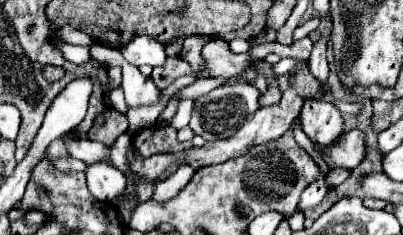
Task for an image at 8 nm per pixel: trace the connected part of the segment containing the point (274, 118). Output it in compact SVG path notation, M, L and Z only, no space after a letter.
M287 89L282 93L282 98L278 104L274 104L265 109L259 109L241 129L237 129L237 133L229 139L219 139L219 141L211 141L211 143L205 143L203 147L193 147L185 159L187 165L191 165L193 169L201 169L205 165L213 165L213 163L223 163L227 159L233 159L233 157L241 157L245 155L249 149L253 149L255 145L261 145L265 141L275 141L277 137L283 137L289 129L291 129L291 123L293 123L293 112L300 112L303 105L303 98L299 96L296 91Z

